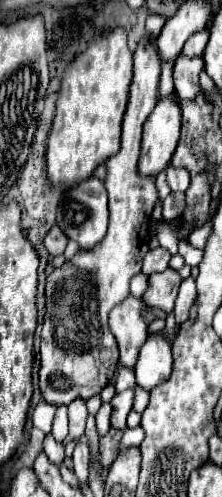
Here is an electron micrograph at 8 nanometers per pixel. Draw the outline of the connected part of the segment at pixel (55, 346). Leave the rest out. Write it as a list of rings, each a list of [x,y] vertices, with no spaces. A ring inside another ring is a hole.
[[[154,39],[138,41],[134,51],[134,79],[130,85],[128,109],[122,123],[122,147],[110,157],[106,165],[106,191],[108,191],[108,207],[110,207],[110,227],[106,237],[88,251],[78,251],[70,261],[66,261],[60,269],[54,271],[54,277],[46,283],[46,317],[42,327],[42,347],[40,347],[40,393],[42,399],[60,407],[70,405],[74,399],[90,399],[98,395],[114,377],[118,365],[118,347],[116,339],[108,329],[108,313],[114,305],[122,303],[128,293],[128,283],[142,269],[142,259],[148,253],[150,243],[150,213],[154,203],[158,201],[158,191],[154,185],[154,177],[142,177],[138,173],[138,157],[140,157],[140,133],[142,125],[152,113],[158,101],[158,85],[160,85],[160,67],[162,59],[156,51]]]

